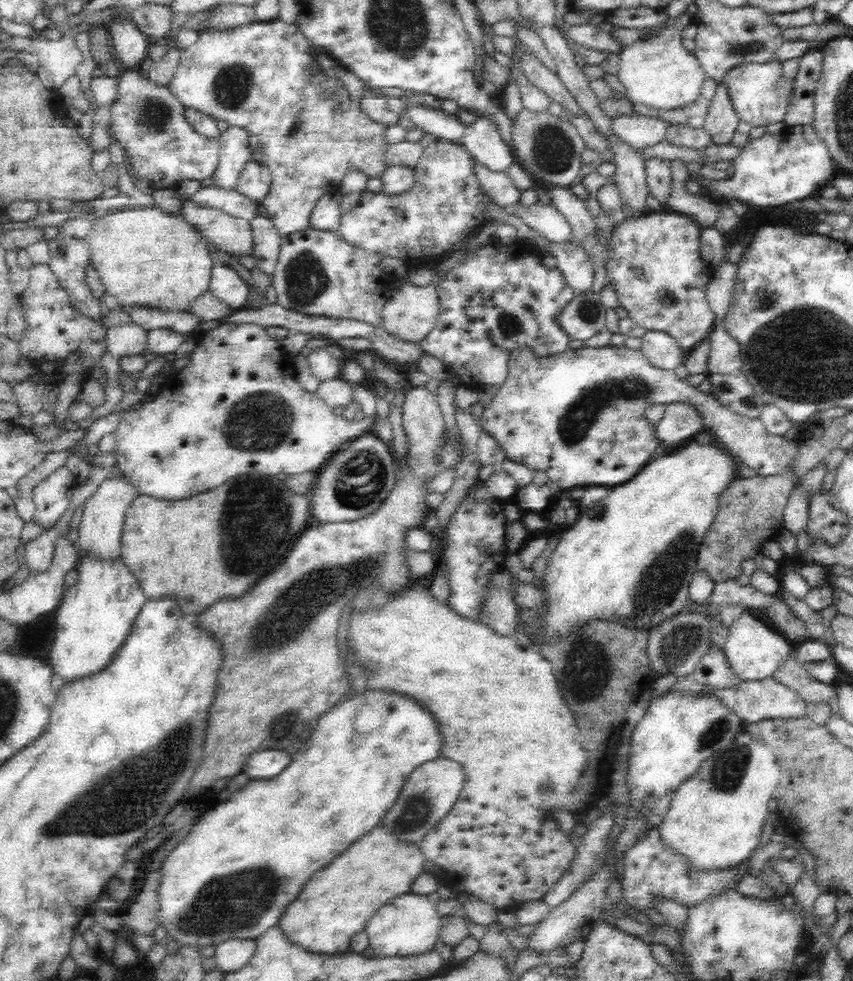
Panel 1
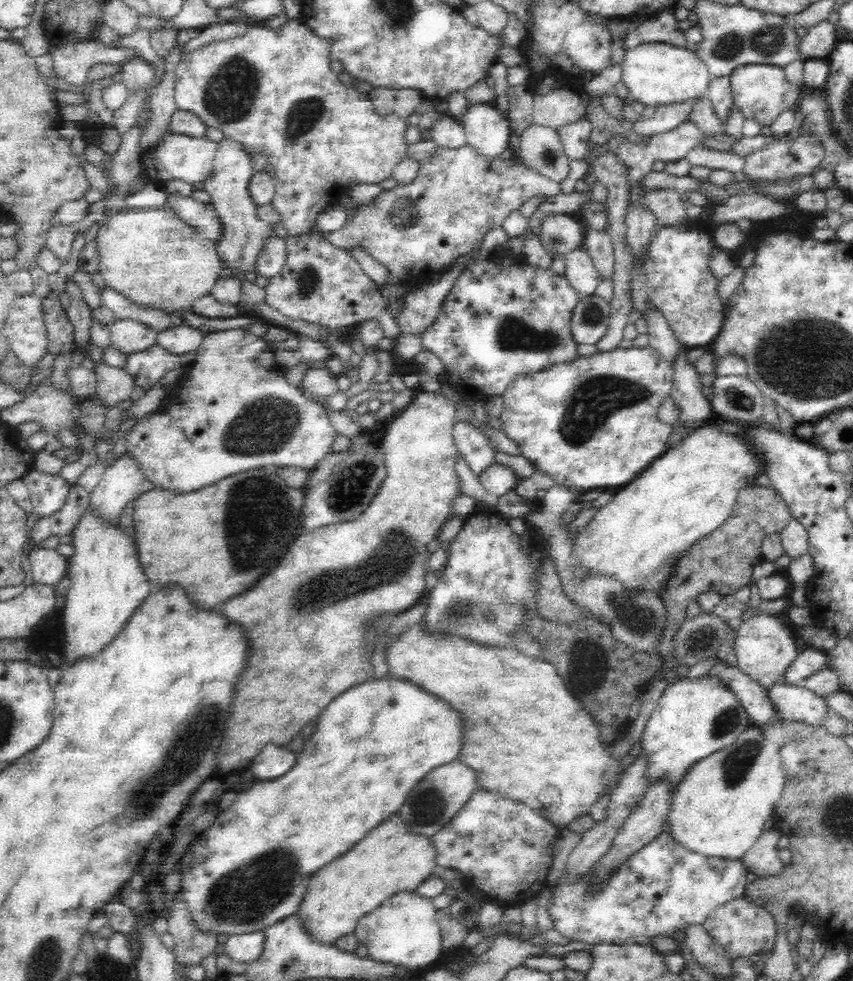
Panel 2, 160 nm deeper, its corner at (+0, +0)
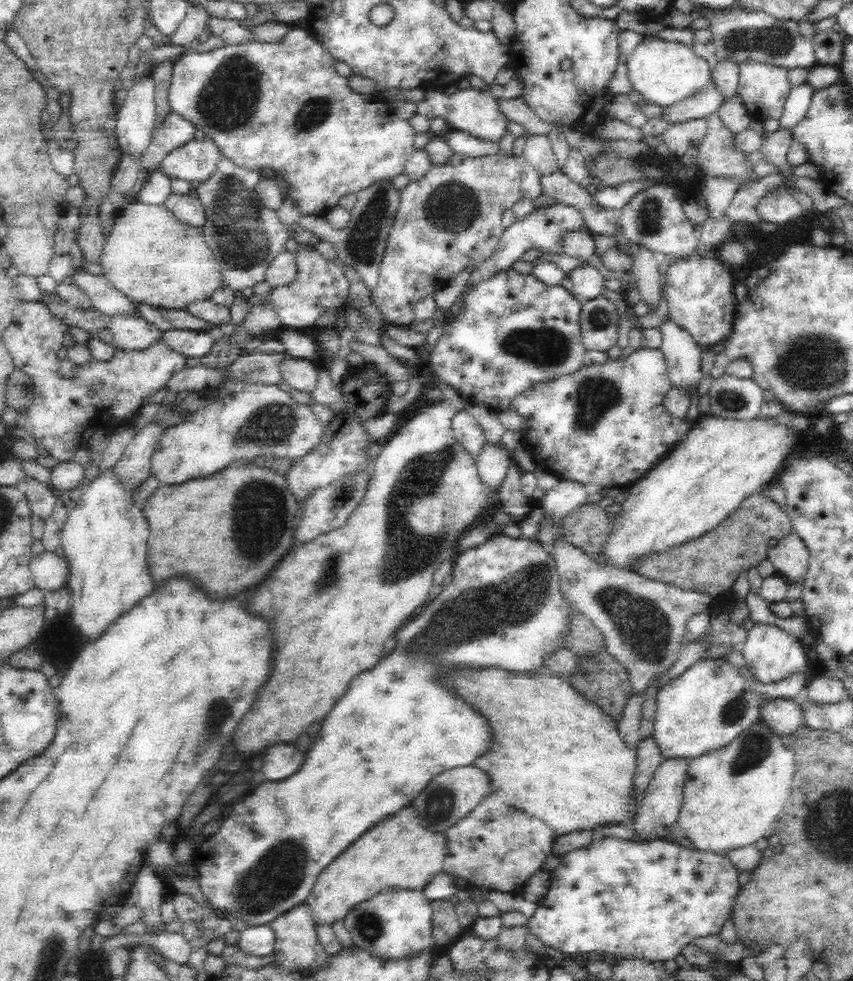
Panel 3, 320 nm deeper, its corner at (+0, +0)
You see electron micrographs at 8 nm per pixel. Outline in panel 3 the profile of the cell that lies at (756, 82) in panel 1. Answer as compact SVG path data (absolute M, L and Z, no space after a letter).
M744 60L739 64L736 94L744 102L752 119L778 120L784 112L784 102L791 88L786 68L754 60Z

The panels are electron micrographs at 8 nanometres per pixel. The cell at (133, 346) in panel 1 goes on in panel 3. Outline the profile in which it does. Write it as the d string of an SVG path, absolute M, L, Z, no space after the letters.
M114 315L108 329L113 334L113 345L125 351L144 350L162 336L162 330L140 315Z

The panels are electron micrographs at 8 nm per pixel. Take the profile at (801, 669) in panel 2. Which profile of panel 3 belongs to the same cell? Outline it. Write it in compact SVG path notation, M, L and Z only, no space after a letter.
M726 658L700 659L682 674L664 685L656 696L656 714L654 716L655 746L659 747L666 761L671 758L686 760L710 753L726 746L747 727L759 722L760 706L770 698L794 698L808 684L807 675L813 669L809 663L804 672L792 674L782 686L779 680L774 684L774 694L764 694L764 684L748 682L738 669Z

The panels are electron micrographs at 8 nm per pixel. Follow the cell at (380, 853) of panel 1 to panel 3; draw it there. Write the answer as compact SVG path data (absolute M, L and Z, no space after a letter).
M410 808L398 810L390 818L372 826L366 834L341 852L318 875L310 896L306 898L315 925L330 925L342 920L356 905L369 901L382 890L419 890L443 871L446 858L446 835L432 833L418 821Z

